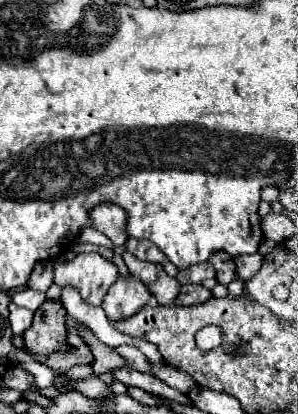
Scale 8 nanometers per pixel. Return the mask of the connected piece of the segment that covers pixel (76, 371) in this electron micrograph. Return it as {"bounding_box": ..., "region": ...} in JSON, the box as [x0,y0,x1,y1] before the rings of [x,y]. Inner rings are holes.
{"bounding_box":[66,365,93,380],"region":[[[77,365],[69,368],[66,374],[71,380],[79,380],[93,375],[93,370],[89,365]]]}

